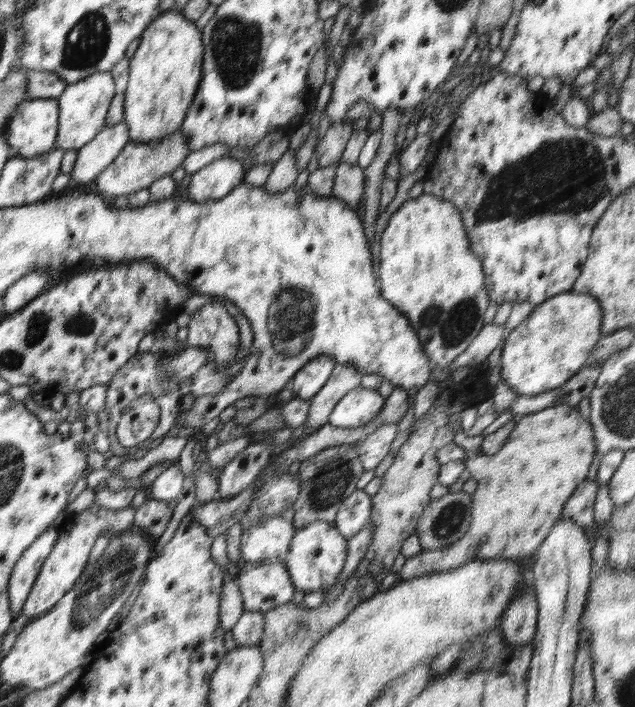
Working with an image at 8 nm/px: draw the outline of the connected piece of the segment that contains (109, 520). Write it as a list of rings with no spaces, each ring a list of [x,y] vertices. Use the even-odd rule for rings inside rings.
[[[92,503],[87,510],[74,513],[74,515],[78,520],[74,520],[70,530],[64,530],[62,534],[57,536],[56,544],[47,556],[47,560],[43,564],[38,578],[35,580],[35,586],[32,588],[30,598],[19,612],[19,617],[24,620],[25,625],[46,615],[74,587],[78,577],[88,563],[90,550],[92,550],[98,536],[102,534],[119,535],[122,532],[132,532],[134,530],[136,509],[129,505],[113,510]]]

